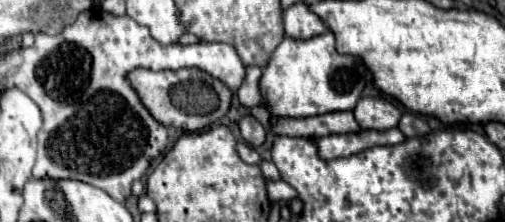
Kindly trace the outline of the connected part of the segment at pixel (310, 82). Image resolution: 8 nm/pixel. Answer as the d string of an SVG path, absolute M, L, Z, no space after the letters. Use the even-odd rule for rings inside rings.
M325 31L311 39L285 37L263 69L261 93L275 117L311 117L353 109L369 79L365 63L355 55L337 53L333 33Z

